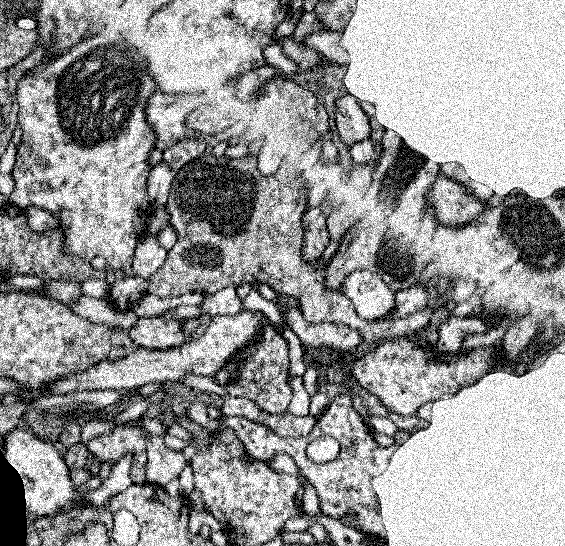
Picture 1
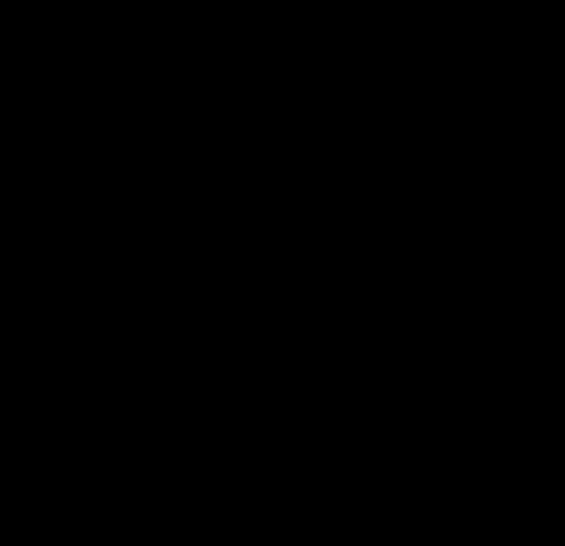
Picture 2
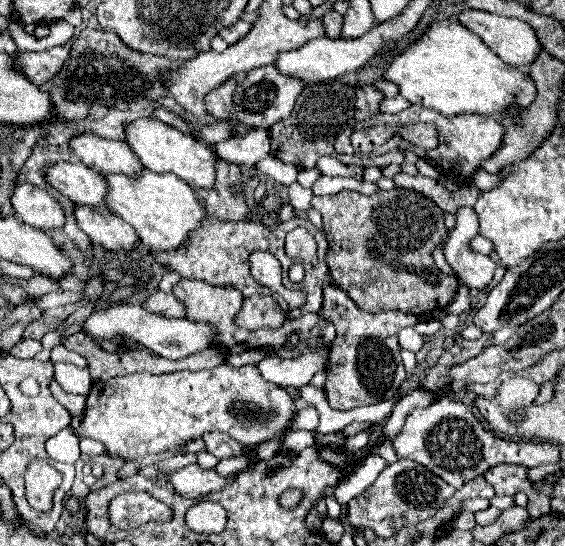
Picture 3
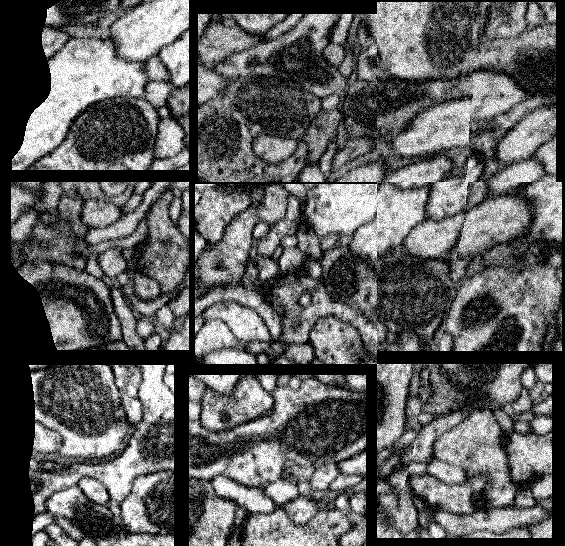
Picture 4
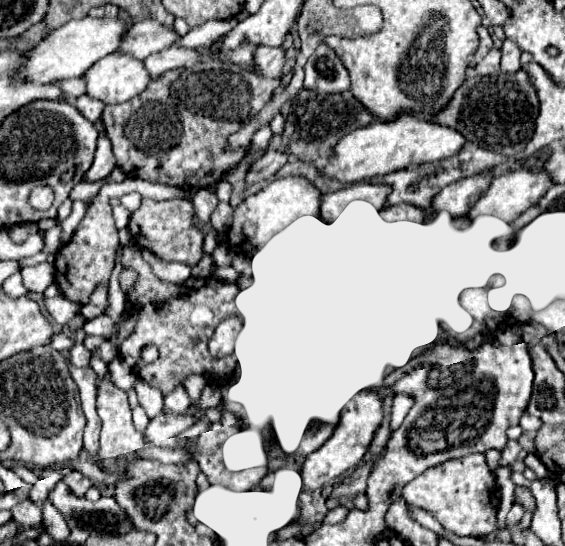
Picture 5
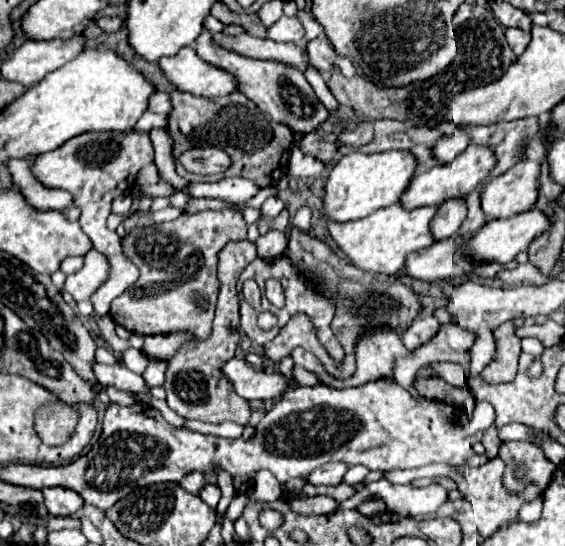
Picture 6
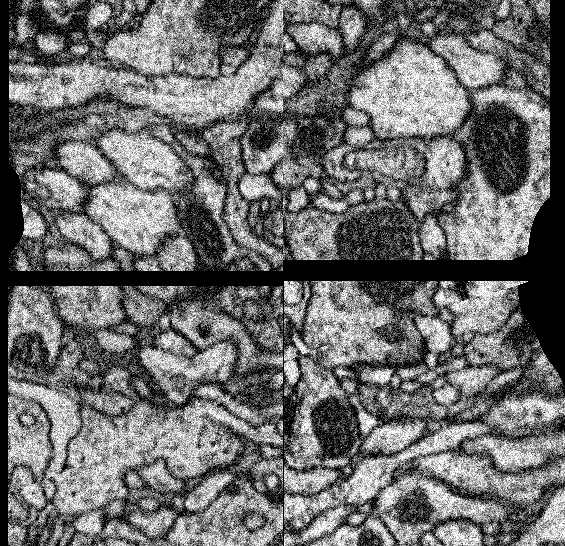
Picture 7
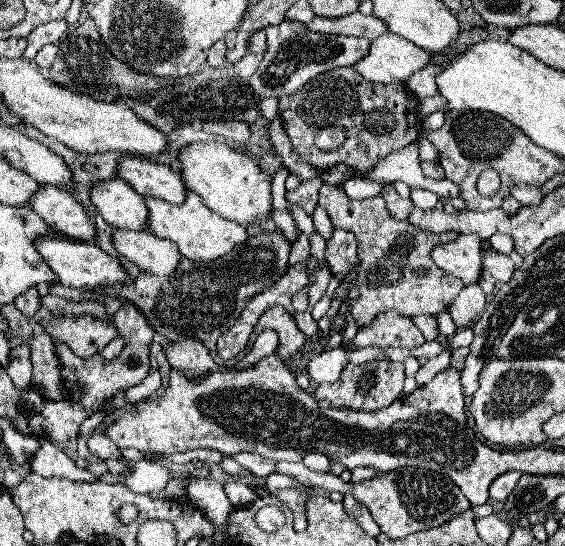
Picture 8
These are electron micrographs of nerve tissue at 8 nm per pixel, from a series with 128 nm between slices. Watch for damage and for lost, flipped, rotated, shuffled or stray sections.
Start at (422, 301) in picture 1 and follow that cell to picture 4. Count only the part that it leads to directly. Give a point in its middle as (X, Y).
(503, 322)

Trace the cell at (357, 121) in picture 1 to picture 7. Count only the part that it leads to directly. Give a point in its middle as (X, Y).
(265, 142)

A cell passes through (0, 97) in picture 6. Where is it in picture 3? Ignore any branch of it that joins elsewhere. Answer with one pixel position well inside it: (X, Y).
(528, 132)

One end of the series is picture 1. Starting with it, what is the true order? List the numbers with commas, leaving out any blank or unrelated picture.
1, 7, 3, 6, 8, 4, 5

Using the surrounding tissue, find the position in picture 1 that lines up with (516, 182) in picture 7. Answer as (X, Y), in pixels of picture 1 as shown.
(73, 138)

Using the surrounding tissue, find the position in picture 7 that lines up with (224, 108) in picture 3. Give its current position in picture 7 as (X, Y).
(231, 137)

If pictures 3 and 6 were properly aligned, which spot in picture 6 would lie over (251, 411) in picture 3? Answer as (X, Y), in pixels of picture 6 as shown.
(315, 430)

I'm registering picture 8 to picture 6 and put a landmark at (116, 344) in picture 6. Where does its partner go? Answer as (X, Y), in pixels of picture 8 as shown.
(450, 325)

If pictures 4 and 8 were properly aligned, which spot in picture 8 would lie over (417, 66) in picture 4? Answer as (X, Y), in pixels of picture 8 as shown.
(166, 76)

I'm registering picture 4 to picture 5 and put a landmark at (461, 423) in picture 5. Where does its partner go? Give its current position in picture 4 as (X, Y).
(482, 379)

